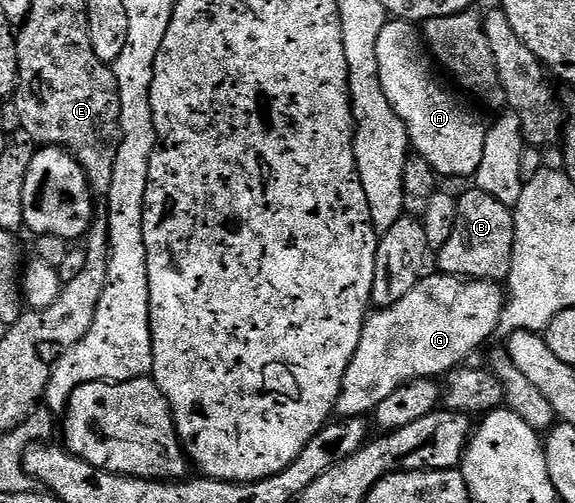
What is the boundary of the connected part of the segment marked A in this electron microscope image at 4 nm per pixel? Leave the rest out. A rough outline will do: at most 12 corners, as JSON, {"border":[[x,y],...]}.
{"border":[[418,25],[379,34],[383,94],[438,177],[473,178],[486,125]]}

